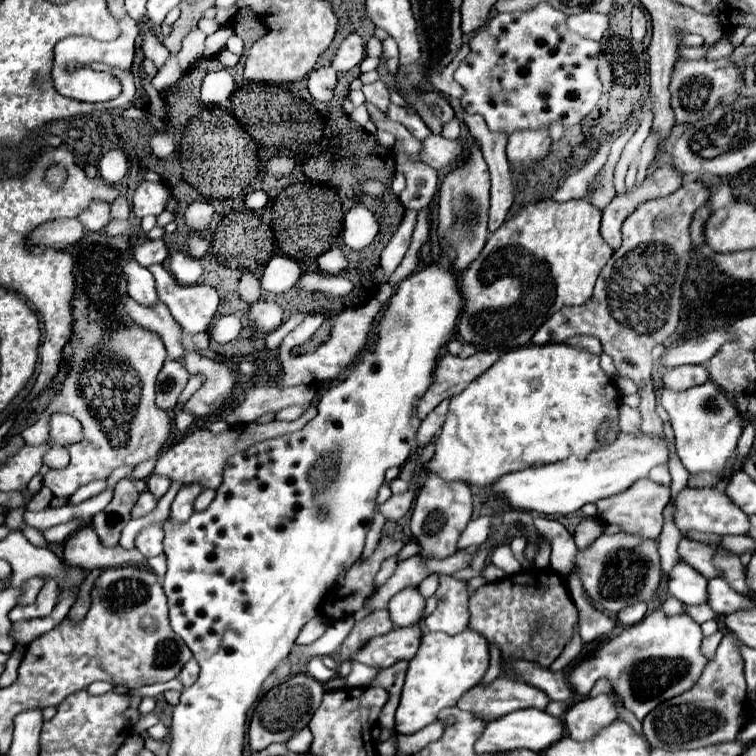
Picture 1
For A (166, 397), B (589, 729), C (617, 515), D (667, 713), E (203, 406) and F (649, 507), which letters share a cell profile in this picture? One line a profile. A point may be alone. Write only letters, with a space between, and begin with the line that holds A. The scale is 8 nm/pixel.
A
B
C F
D
E

